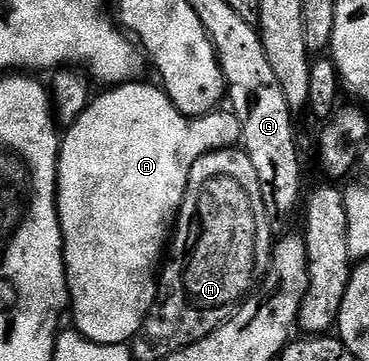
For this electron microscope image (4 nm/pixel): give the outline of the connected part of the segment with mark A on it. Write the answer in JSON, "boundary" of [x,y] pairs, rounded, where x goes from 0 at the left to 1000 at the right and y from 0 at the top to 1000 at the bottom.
{"boundary":[[[382,230],[322,233],[276,252],[285,258],[266,277],[260,269],[244,283],[236,305],[214,327],[214,338],[203,338],[173,368],[165,391],[165,429],[154,435],[154,601],[165,618],[165,657],[176,673],[176,767],[187,784],[192,875],[198,864],[198,886],[209,895],[201,898],[206,917],[263,953],[347,956],[371,928],[425,831],[431,745],[439,740],[442,712],[450,706],[453,679],[461,673],[491,565],[501,554],[507,504],[528,449],[539,449],[539,438],[558,432],[564,421],[588,421],[596,410],[629,410],[653,399],[653,341],[631,307],[580,305],[531,327],[501,321],[423,230],[415,230],[417,235]]]}

